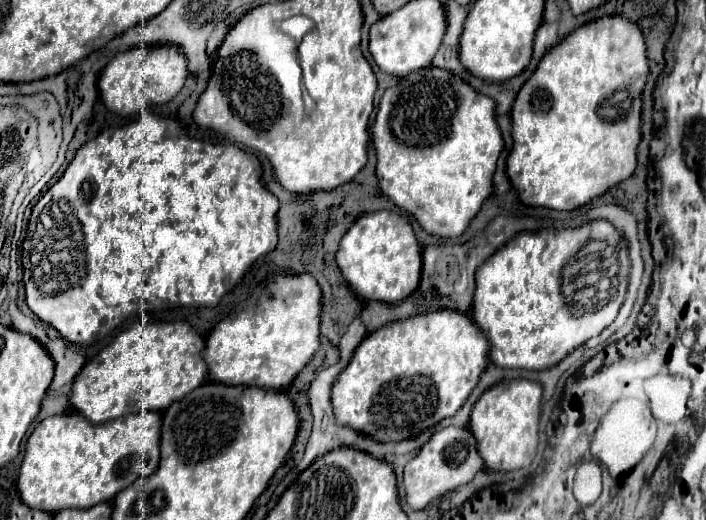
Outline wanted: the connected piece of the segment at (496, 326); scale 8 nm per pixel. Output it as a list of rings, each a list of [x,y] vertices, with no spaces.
[[[593,220],[581,228],[571,228],[571,230],[541,230],[535,234],[523,232],[515,236],[511,242],[507,242],[501,250],[497,250],[491,258],[487,258],[477,274],[475,274],[477,290],[473,298],[473,322],[477,328],[487,336],[489,340],[489,358],[495,366],[499,368],[525,368],[525,370],[545,370],[561,362],[569,352],[573,352],[577,346],[587,342],[589,338],[597,336],[603,328],[607,328],[615,318],[617,312],[625,300],[627,294],[627,282],[629,282],[629,256],[627,256],[627,244],[619,232],[607,222],[607,220]]]

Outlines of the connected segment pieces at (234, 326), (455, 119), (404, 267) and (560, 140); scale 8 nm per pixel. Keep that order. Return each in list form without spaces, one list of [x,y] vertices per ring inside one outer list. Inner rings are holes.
[[[311,274],[273,276],[261,284],[241,312],[221,320],[207,338],[209,380],[231,386],[285,390],[319,348],[321,288]]]
[[[429,66],[429,68],[421,68],[417,72],[407,74],[405,78],[399,80],[397,86],[385,90],[385,94],[381,98],[379,112],[377,112],[377,120],[375,120],[375,126],[373,126],[373,146],[377,150],[377,182],[379,182],[377,186],[379,186],[379,192],[383,196],[387,196],[389,200],[393,200],[397,206],[411,212],[425,232],[441,236],[441,238],[455,238],[455,236],[461,236],[467,230],[469,222],[475,218],[475,214],[479,212],[485,198],[493,192],[493,174],[495,174],[497,158],[499,158],[499,154],[503,150],[503,138],[501,138],[499,126],[495,122],[495,102],[489,96],[483,96],[483,94],[475,92],[459,76],[455,76],[455,74],[447,72],[447,70]]]
[[[379,210],[357,218],[341,240],[335,260],[343,278],[365,300],[395,304],[411,296],[411,292],[419,286],[421,246],[415,238],[411,222],[399,212]]]
[[[605,16],[599,20],[593,20],[589,24],[579,26],[577,30],[573,30],[567,38],[563,38],[559,44],[555,44],[539,62],[537,70],[531,74],[531,78],[521,86],[513,108],[511,108],[511,136],[513,136],[513,148],[509,152],[507,158],[507,176],[511,180],[511,184],[515,186],[519,200],[527,206],[541,206],[541,208],[551,208],[551,210],[575,210],[579,206],[589,204],[593,198],[605,194],[607,190],[611,190],[613,186],[617,186],[619,182],[627,180],[637,164],[637,144],[641,140],[641,92],[645,86],[645,80],[649,76],[649,66],[647,66],[647,50],[645,50],[645,38],[641,34],[641,30],[625,20],[623,16]]]

